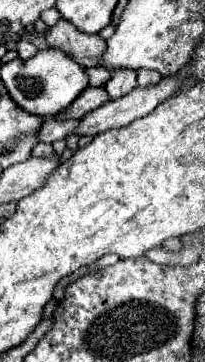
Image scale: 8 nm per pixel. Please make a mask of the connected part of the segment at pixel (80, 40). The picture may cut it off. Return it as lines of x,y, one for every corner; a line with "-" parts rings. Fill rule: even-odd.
60,19
54,27
46,33
48,47
56,47
66,51
76,63
82,67
96,67
100,65
102,53
106,51
106,41
98,35
80,33
74,25
70,25
66,19

